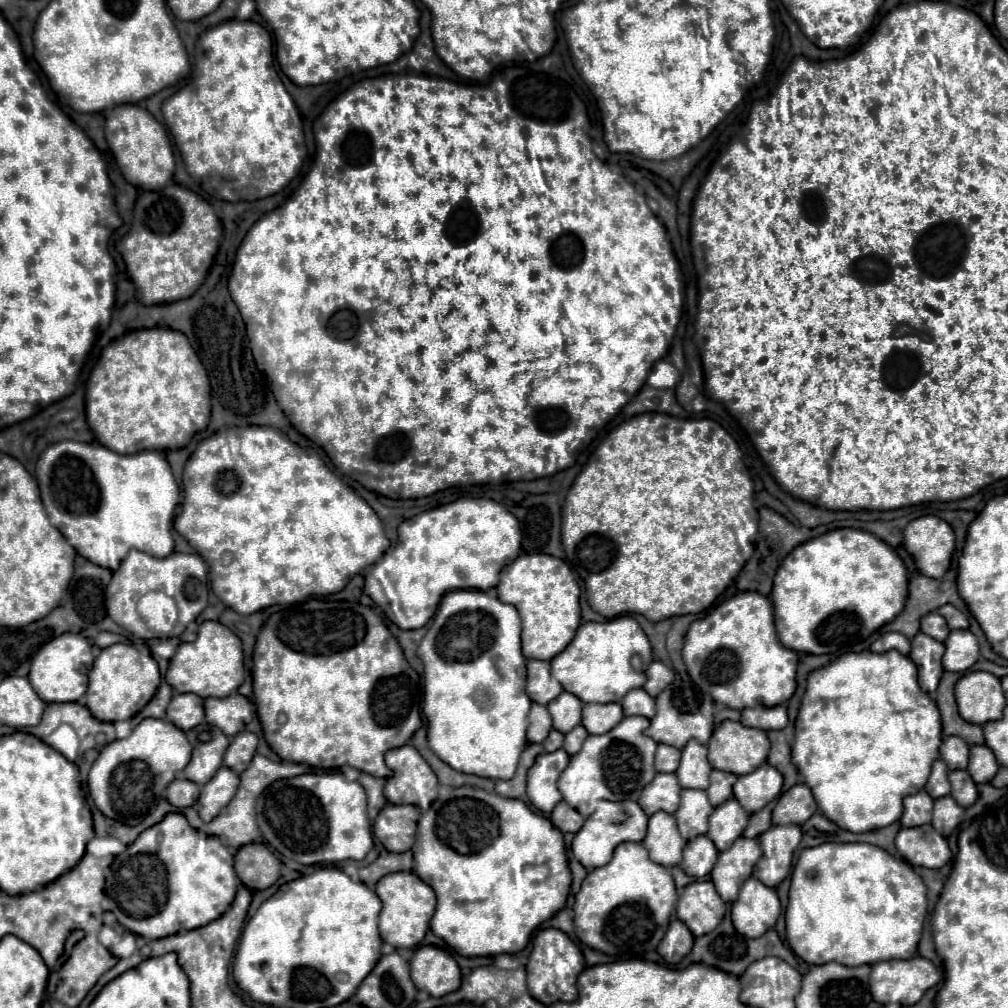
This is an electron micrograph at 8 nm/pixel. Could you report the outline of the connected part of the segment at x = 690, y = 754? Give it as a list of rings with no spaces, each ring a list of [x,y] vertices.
[[[691,739],[691,743],[687,743],[687,747],[683,747],[681,765],[675,775],[677,775],[681,787],[707,789],[711,769],[713,767],[707,761],[707,745],[695,743],[695,739]]]

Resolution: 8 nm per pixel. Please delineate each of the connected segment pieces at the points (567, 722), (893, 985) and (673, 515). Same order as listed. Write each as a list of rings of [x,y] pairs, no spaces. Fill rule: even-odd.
[[[563,691],[557,699],[553,699],[547,709],[551,711],[553,717],[553,727],[561,733],[571,731],[573,727],[577,727],[581,723],[581,709],[583,703],[579,697]]]
[[[917,955],[917,957],[911,957],[911,959],[889,959],[889,961],[879,961],[873,965],[871,969],[871,977],[869,977],[869,983],[871,983],[871,995],[877,1003],[899,1003],[899,1005],[915,1005],[923,993],[937,985],[941,979],[941,971],[925,957]]]
[[[641,413],[625,420],[611,430],[595,449],[583,471],[573,481],[567,493],[567,515],[563,503],[563,521],[561,521],[561,543],[565,549],[567,563],[585,583],[587,601],[593,611],[613,619],[623,613],[637,613],[649,621],[661,621],[671,615],[701,613],[711,608],[725,587],[735,579],[741,567],[753,555],[755,537],[758,533],[758,510],[754,505],[754,485],[745,463],[743,453],[735,439],[713,419],[681,419],[665,413]]]

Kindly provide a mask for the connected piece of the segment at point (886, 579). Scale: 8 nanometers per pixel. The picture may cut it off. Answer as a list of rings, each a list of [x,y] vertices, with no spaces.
[[[833,529],[795,547],[777,569],[771,591],[779,641],[787,649],[813,655],[849,651],[853,643],[865,641],[879,627],[893,621],[903,611],[905,599],[907,571],[903,561],[885,541],[861,529]]]

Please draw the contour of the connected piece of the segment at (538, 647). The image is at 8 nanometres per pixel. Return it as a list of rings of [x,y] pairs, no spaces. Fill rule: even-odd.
[[[545,553],[519,555],[519,559],[501,571],[497,593],[503,603],[511,603],[519,611],[523,621],[523,655],[527,659],[553,659],[563,647],[567,647],[581,623],[581,589],[563,559]]]

